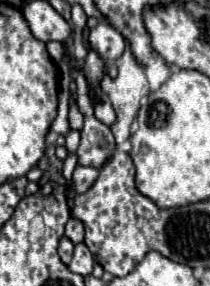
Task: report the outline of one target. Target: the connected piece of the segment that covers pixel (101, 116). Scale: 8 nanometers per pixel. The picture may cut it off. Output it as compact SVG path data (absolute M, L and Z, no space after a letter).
M104 100L104 102L96 102L96 106L94 106L94 114L96 114L96 118L100 120L100 122L104 122L104 124L114 124L114 120L116 120L116 114L114 114L114 108L112 108L112 104L108 102L108 100Z

